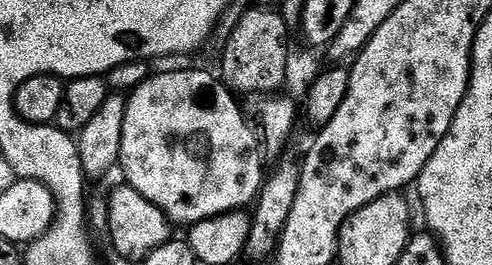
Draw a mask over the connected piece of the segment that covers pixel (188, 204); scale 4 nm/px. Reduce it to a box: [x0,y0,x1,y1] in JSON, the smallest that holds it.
[118,71,266,225]

